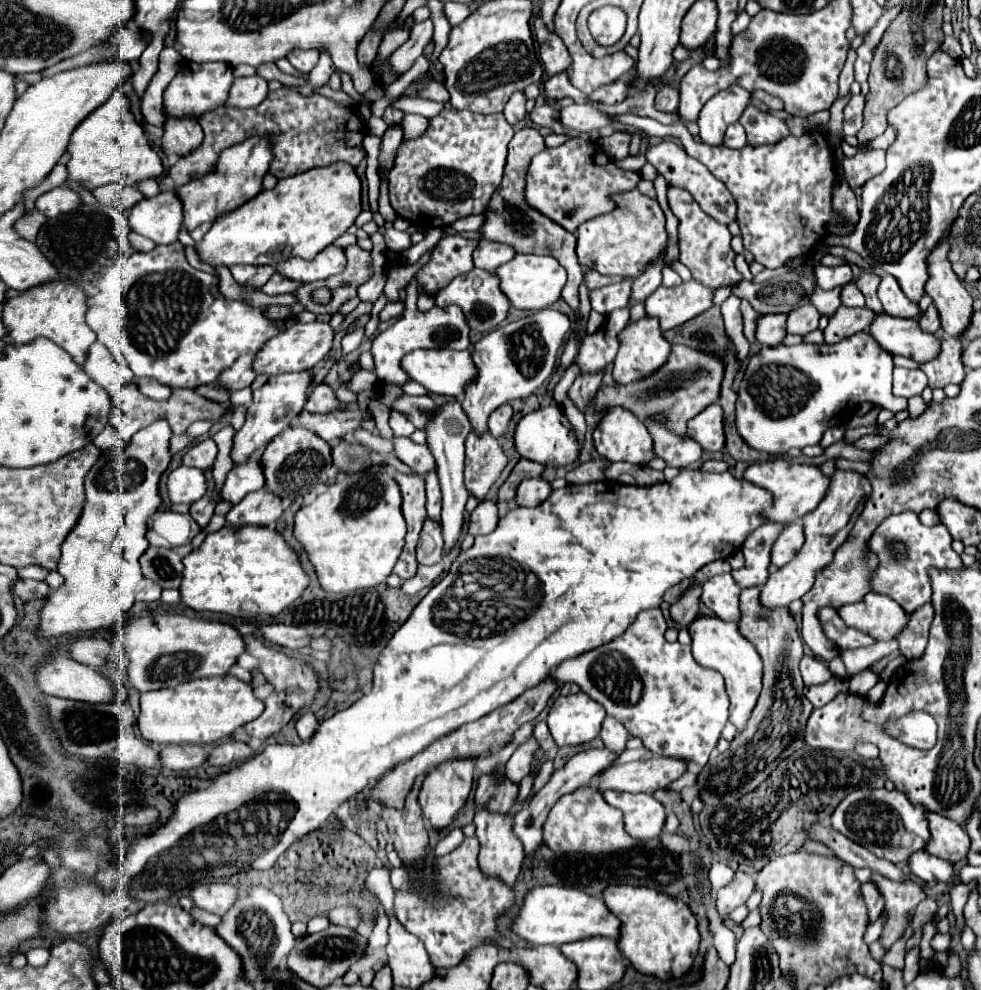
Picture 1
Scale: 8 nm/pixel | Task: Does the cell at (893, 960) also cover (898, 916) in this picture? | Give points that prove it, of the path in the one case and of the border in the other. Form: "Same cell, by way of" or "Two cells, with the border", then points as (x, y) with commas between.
Two cells, with the border (888, 949), (890, 949), (894, 945), (894, 942), (900, 940), (900, 938), (905, 934), (905, 929), (909, 917)

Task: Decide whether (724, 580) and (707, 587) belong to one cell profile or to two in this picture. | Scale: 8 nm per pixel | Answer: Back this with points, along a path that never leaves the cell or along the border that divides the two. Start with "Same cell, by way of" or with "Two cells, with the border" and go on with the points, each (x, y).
Same cell, by way of (715, 588)

